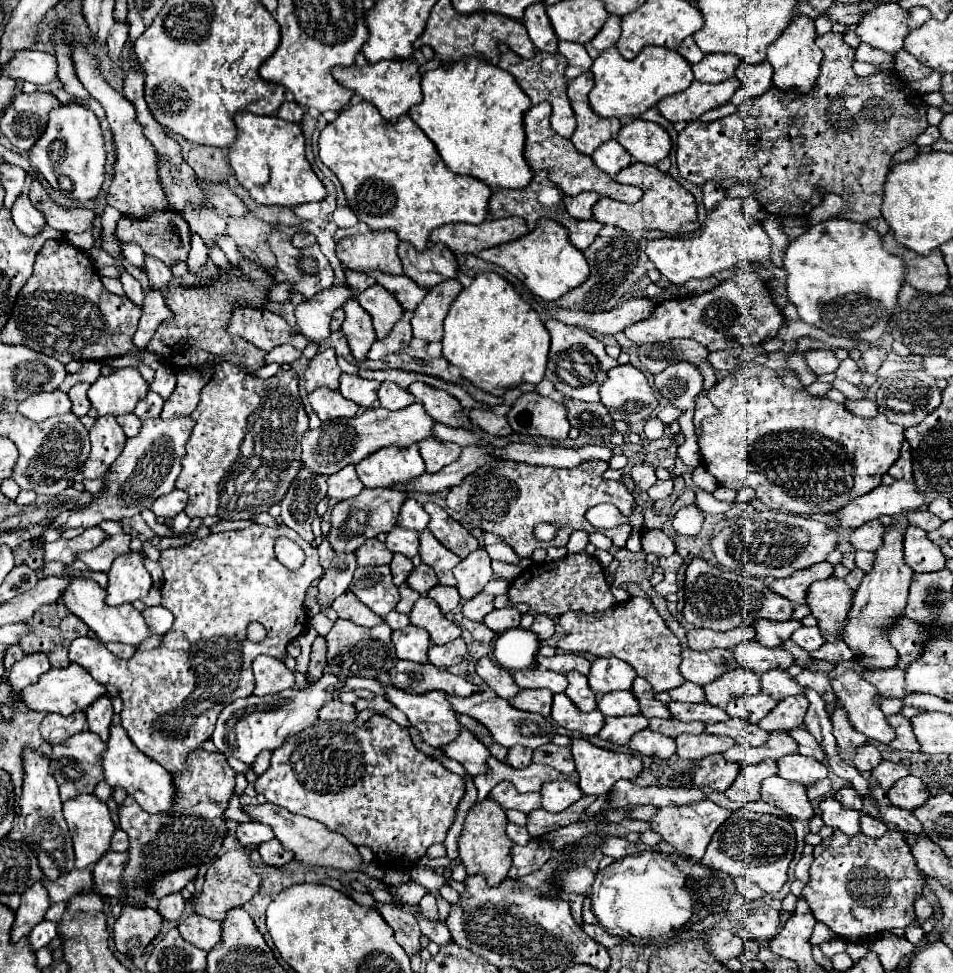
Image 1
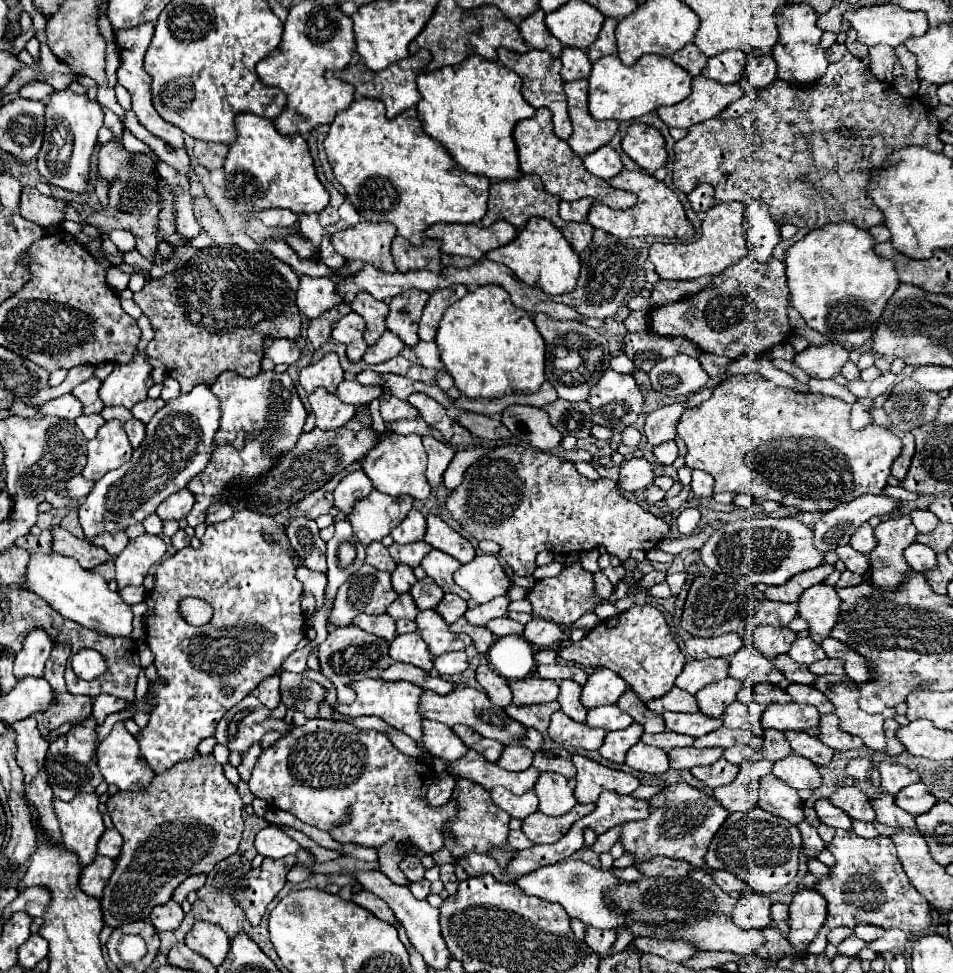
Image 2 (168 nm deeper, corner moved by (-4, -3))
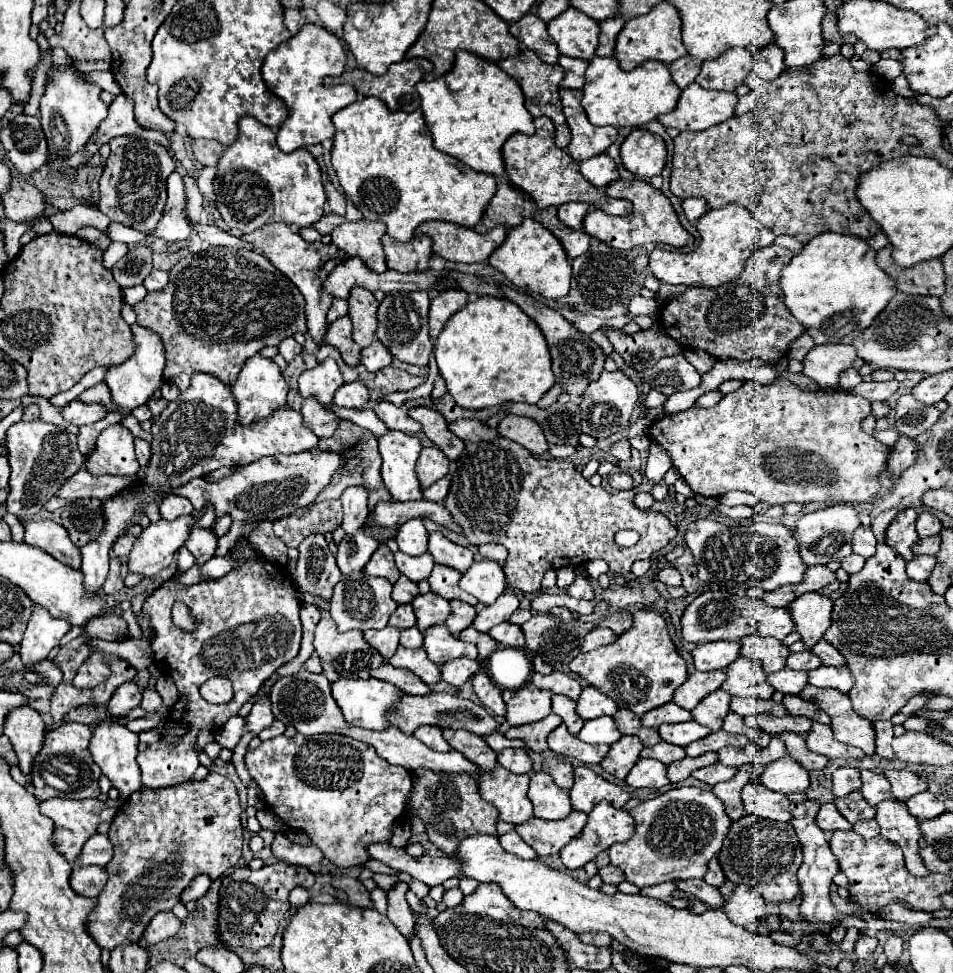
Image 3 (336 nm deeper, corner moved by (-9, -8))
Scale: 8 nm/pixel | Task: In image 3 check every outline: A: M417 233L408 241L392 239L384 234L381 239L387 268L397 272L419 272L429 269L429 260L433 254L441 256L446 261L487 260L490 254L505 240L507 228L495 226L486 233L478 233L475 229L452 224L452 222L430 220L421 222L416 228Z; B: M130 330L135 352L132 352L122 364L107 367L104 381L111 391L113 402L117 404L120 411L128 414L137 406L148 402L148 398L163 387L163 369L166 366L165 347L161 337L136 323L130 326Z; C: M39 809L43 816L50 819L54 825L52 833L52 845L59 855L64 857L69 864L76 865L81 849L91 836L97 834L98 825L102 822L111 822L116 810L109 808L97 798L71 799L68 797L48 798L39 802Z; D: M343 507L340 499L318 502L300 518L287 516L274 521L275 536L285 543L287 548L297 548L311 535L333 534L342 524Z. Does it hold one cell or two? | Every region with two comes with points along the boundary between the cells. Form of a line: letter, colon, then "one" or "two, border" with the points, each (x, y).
A: two, border (417, 232), (425, 234), (431, 240), (431, 250), (433, 253)
B: one
C: one
D: one

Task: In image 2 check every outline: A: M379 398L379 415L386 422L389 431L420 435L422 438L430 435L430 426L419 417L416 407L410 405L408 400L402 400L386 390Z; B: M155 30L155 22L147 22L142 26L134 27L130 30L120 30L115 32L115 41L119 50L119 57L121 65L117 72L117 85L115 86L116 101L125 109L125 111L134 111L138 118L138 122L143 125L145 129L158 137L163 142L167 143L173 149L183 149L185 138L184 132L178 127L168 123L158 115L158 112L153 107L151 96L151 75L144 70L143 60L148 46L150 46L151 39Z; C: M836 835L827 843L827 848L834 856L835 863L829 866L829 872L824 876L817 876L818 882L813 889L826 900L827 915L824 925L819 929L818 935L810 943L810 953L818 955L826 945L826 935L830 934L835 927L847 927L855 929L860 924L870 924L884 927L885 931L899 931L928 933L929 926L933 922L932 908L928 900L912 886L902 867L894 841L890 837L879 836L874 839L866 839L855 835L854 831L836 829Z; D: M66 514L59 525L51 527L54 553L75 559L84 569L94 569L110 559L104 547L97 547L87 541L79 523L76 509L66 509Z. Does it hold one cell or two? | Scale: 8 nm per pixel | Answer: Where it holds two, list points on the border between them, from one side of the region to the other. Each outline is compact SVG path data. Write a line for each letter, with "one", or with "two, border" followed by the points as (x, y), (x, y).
A: two, border (418, 417), (394, 420), (387, 424)
B: two, border (117, 83), (123, 86), (129, 93), (131, 110)
C: one
D: two, border (58, 526), (62, 526), (78, 538), (84, 538)

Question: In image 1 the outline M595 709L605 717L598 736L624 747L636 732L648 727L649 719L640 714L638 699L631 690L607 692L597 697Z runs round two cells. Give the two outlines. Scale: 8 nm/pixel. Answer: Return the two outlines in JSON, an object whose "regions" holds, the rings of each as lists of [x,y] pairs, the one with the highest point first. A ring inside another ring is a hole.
{"regions":[[[[631,690],[607,692],[597,697],[595,709],[604,717],[622,717],[640,714],[638,699]]],[[[641,714],[622,717],[605,717],[604,726],[598,736],[616,746],[624,747],[636,732],[648,727],[649,719]]]]}

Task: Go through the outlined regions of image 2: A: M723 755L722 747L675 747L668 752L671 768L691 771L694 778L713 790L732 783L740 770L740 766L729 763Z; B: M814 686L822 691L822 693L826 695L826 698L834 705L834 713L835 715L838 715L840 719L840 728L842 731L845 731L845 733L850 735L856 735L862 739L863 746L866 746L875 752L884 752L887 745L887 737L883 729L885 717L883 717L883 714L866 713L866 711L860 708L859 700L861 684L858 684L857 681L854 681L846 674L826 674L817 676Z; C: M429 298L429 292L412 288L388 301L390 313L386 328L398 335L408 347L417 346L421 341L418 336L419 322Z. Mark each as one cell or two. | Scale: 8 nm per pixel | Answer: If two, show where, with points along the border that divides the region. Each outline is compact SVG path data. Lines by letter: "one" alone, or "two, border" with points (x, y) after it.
A: two, border (722, 758), (710, 764), (694, 765), (689, 770)
B: one
C: one

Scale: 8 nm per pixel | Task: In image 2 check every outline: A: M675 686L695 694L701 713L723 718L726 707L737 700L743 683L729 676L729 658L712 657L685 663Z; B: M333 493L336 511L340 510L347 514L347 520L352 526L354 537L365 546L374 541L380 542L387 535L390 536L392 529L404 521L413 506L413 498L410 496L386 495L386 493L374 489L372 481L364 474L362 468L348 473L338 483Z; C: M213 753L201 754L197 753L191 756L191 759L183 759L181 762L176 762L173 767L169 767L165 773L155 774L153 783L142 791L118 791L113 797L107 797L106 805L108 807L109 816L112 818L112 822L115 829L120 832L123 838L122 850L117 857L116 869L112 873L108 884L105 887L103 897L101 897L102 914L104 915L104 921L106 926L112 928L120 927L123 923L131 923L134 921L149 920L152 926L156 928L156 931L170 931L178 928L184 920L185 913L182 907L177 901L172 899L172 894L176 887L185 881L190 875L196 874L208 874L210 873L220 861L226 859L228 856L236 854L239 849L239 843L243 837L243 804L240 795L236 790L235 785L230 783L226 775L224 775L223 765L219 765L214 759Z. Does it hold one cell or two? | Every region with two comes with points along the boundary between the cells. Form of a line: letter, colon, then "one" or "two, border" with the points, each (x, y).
A: two, border (728, 676), (706, 684), (695, 694)
B: two, border (373, 488), (350, 508), (349, 514)
C: two, border (171, 898), (162, 904), (158, 904), (149, 913), (149, 919)

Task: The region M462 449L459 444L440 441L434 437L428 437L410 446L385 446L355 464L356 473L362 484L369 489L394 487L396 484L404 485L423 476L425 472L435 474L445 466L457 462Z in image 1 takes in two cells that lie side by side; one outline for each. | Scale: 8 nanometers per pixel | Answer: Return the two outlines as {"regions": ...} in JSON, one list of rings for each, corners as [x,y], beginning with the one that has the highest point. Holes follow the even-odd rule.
{"regions":[[[[428,437],[417,444],[428,474],[438,473],[445,466],[457,462],[463,449],[459,444],[440,441],[434,437]]],[[[419,444],[385,446],[355,464],[359,480],[366,488],[378,489],[407,484],[425,474]]]]}

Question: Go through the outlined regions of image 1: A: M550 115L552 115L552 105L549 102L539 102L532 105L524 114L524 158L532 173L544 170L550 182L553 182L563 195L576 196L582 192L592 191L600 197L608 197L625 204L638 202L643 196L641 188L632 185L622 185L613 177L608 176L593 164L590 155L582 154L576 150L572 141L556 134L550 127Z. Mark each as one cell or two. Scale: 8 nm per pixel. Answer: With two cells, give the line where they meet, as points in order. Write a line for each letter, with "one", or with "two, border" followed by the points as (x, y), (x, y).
A: one

